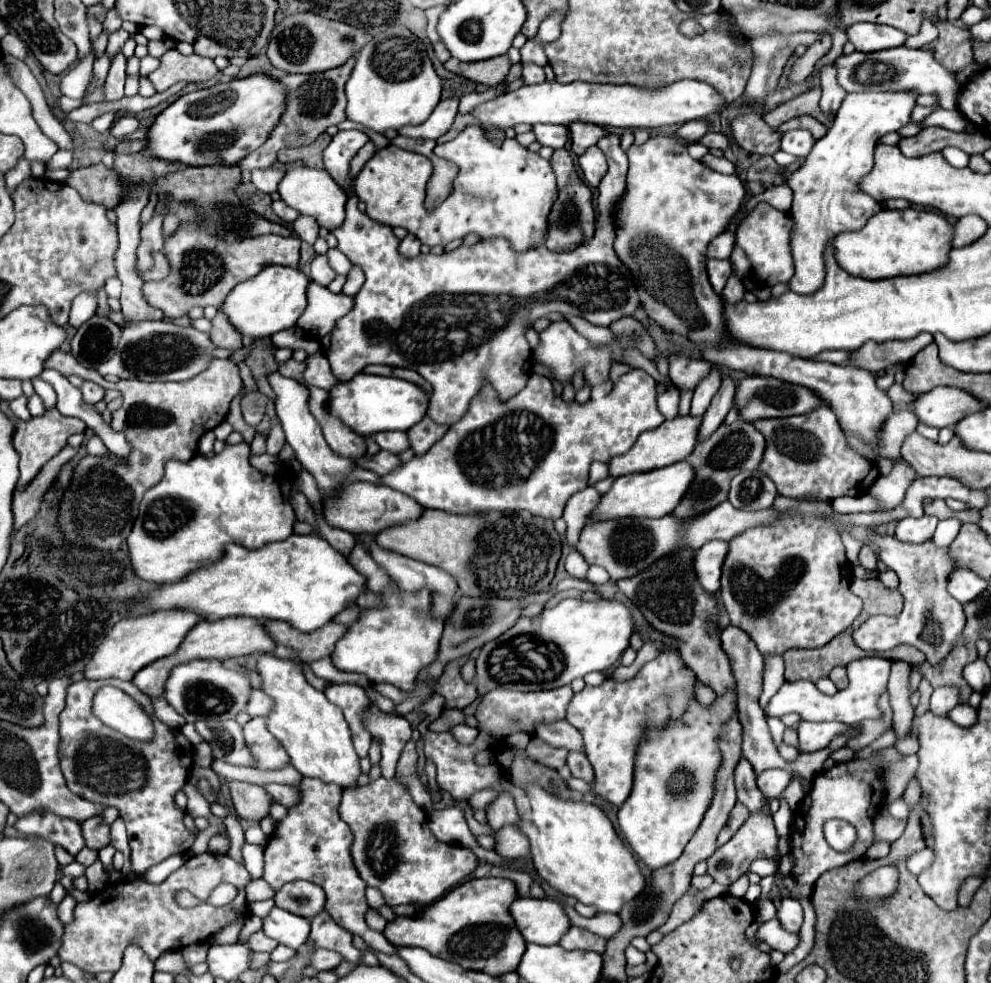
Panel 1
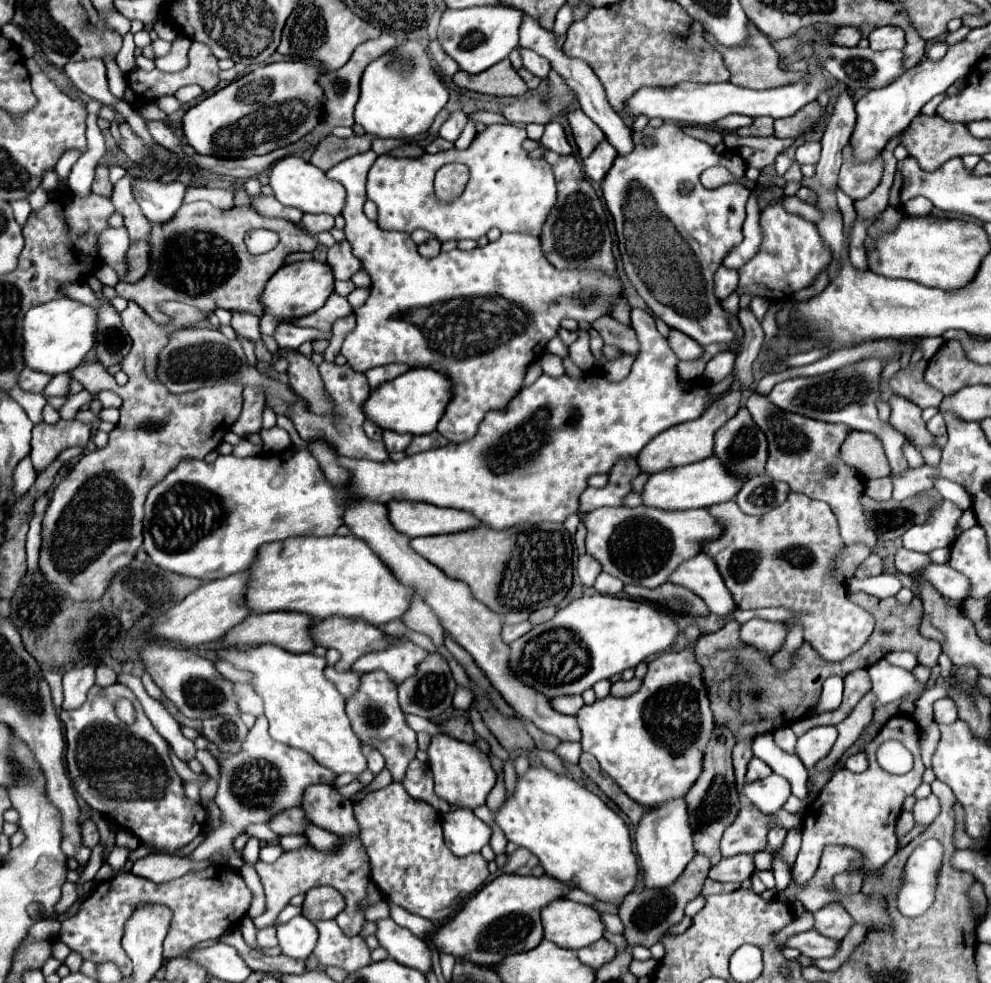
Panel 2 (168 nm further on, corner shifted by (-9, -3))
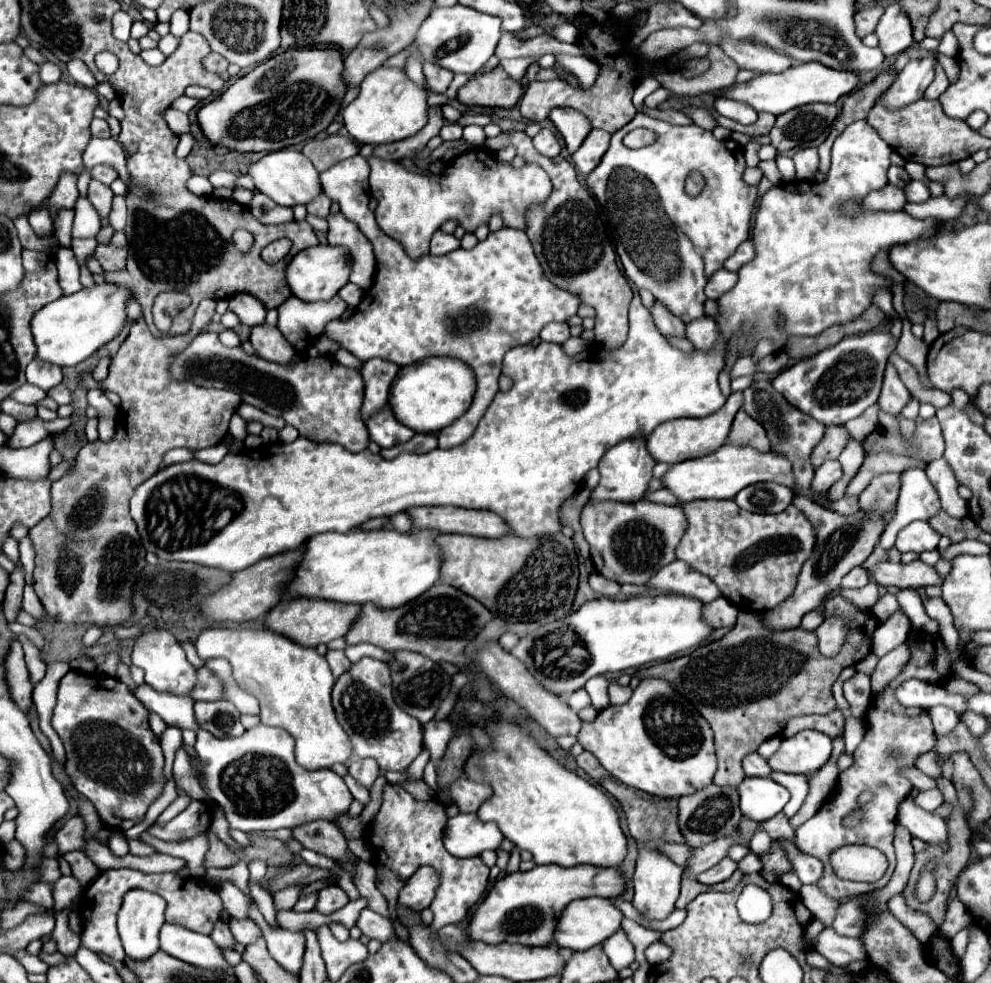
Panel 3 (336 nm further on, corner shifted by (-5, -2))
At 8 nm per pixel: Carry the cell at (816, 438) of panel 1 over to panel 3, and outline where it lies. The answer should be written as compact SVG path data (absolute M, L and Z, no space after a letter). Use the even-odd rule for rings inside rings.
M759 380L759 382L751 384L747 390L743 390L743 394L745 394L743 410L751 418L755 418L759 424L763 424L763 428L767 430L767 436L771 440L771 450L779 452L791 460L793 472L797 478L795 494L815 500L815 494L811 494L811 490L809 490L815 474L815 469L809 462L809 456L819 440L823 438L825 426L819 424L815 418L803 414L801 410L793 408L791 404L787 404L787 400L783 400L783 396L779 396L779 392L775 392L775 388L771 386L769 380Z

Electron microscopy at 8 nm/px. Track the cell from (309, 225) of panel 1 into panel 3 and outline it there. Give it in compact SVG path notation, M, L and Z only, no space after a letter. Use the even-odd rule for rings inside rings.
M321 192L315 200L311 200L311 204L307 204L307 212L315 214L315 216L321 216L321 218L327 218L329 206L331 206L331 198L327 198L327 194Z

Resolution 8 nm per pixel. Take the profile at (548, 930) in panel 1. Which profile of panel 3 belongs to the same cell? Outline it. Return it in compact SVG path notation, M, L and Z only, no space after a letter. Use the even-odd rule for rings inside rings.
M611 898L575 900L563 910L561 920L557 922L555 942L561 948L587 950L587 948L593 948L595 944L603 944L609 936L613 936L621 928L621 920L623 920L623 912L615 906L615 902Z

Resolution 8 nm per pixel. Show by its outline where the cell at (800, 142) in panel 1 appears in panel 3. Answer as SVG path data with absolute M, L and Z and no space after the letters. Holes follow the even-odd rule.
M803 148L793 156L793 160L795 160L795 168L797 168L797 178L801 178L801 180L811 180L819 168L817 148Z

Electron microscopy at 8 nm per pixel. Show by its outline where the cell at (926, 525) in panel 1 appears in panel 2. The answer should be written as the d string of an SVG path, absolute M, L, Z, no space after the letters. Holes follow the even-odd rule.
M941 501L929 511L929 517L921 525L913 525L903 535L903 547L909 551L931 553L939 547L949 547L955 541L955 525L961 517L951 501Z

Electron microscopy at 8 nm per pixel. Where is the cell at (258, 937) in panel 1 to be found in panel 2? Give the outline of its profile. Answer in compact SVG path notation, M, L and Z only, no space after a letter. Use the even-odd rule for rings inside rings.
M265 927L261 931L257 931L257 943L265 949L269 947L277 947L277 937L275 937L275 927Z

